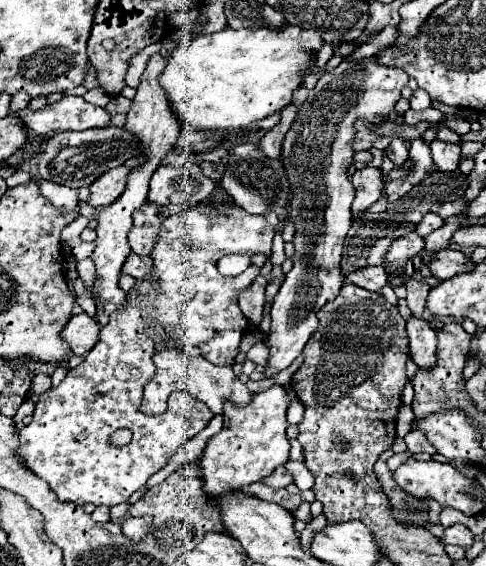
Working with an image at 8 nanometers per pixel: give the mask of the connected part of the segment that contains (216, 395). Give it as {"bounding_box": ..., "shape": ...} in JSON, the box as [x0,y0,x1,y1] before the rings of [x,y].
{"bounding_box":[139,339,251,415],"shape":[[[159,339],[159,343],[155,343],[153,363],[157,365],[157,373],[145,385],[143,399],[141,399],[141,405],[139,405],[139,409],[143,413],[149,413],[149,415],[163,413],[165,407],[167,407],[167,397],[175,389],[191,391],[191,395],[195,395],[199,401],[207,403],[207,407],[215,415],[221,415],[225,399],[229,399],[235,405],[245,405],[245,403],[251,401],[251,391],[237,379],[233,369],[209,363],[207,359],[203,359],[203,353],[199,351],[199,347],[189,347],[189,349],[175,347],[175,339]]]}

